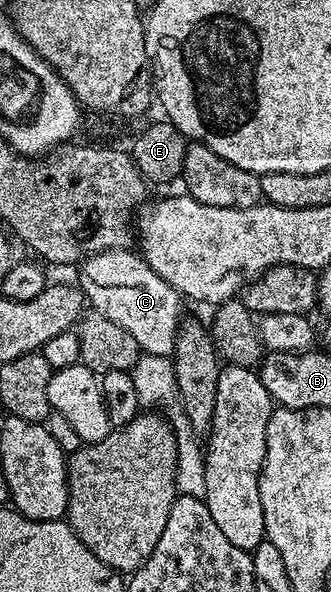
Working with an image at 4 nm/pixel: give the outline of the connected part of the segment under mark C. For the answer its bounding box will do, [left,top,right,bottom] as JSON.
[79,248,183,357]

